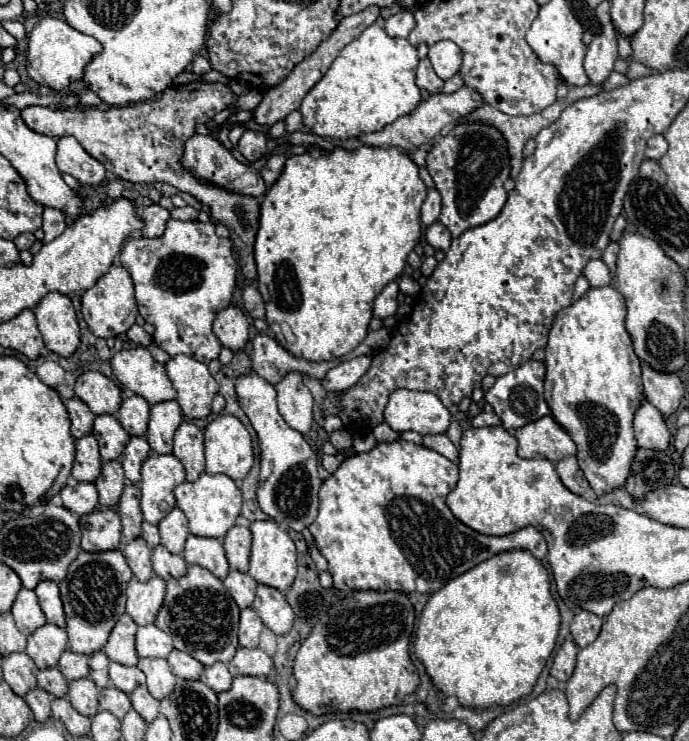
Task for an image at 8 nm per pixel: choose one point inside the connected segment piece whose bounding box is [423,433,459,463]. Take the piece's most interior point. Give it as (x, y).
(441, 444)

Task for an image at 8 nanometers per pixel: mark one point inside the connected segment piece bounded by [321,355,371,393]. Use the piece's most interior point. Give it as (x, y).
(345, 375)

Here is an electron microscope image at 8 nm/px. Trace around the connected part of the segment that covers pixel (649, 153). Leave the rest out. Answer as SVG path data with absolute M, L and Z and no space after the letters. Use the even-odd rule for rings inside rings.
M655 135L647 141L647 149L645 149L645 157L659 161L663 155L667 153L667 141L663 135Z

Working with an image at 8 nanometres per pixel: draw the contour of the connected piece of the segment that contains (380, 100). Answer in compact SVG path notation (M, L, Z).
M377 19L357 39L343 47L343 51L331 63L329 71L323 75L323 79L307 93L299 109L303 113L303 123L311 127L313 133L317 133L319 137L333 137L339 141L345 141L347 137L357 137L359 133L381 131L385 125L399 119L401 115L411 113L419 105L421 89L415 85L417 63L417 49L409 43L409 39L389 37L385 33L385 21Z

